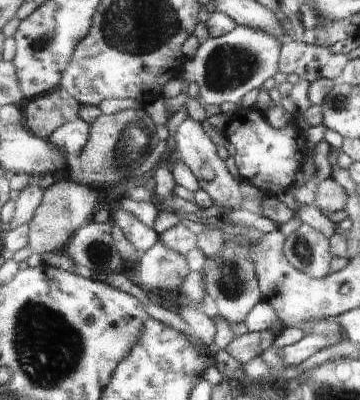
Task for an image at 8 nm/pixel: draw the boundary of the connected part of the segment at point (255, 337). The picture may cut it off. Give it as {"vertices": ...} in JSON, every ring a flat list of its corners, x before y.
{"vertices":[[271,329,248,332,230,343,227,346,226,354,235,360,249,363,249,361,255,361,259,357,263,358,264,353,275,345,275,341,277,338]]}

